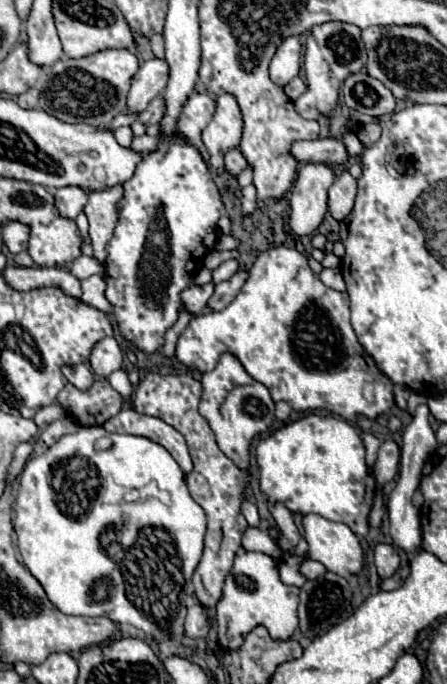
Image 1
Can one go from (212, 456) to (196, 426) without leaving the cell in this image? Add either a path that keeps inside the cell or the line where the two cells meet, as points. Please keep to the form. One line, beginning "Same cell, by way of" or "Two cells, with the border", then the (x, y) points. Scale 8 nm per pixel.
Same cell, by way of (210, 448)

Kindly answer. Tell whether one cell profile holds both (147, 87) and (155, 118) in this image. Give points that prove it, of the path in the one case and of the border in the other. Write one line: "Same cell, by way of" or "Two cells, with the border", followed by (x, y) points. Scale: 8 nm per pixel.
Two cells, with the border (139, 113), (145, 110), (145, 108), (147, 108), (151, 100), (154, 100), (157, 96), (164, 95)

